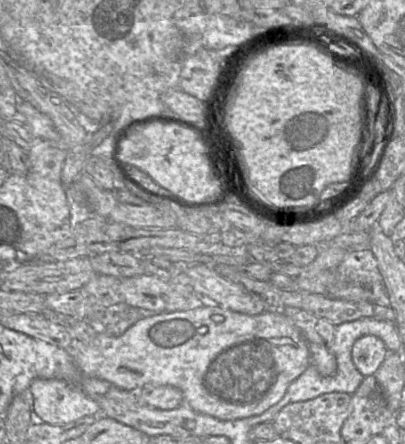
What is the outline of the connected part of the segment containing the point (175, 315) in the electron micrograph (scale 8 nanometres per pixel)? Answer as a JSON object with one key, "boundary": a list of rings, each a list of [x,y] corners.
{"boundary":[[[216,305],[151,313],[138,320],[120,336],[101,331],[90,343],[75,343],[67,350],[87,377],[105,380],[128,391],[170,385],[181,390],[184,405],[220,420],[262,414],[284,397],[290,384],[311,364],[306,340],[281,310],[266,310],[258,315],[248,315]]]}

